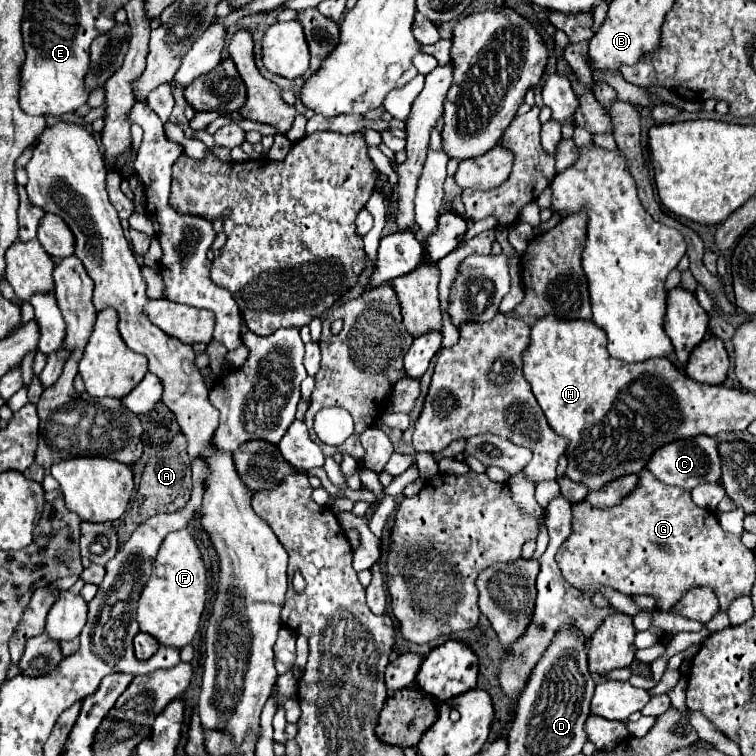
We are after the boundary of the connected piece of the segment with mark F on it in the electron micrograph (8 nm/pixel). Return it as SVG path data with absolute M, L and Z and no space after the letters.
M188 529L170 533L156 555L152 575L138 601L140 631L150 633L160 645L184 647L190 643L200 627L202 611L208 599L208 571L202 561L198 541Z

